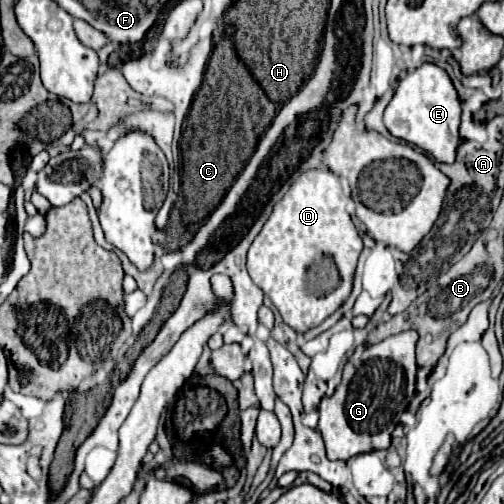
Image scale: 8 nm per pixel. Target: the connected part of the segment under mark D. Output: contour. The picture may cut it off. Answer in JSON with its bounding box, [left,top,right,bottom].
[247,170,363,334]

